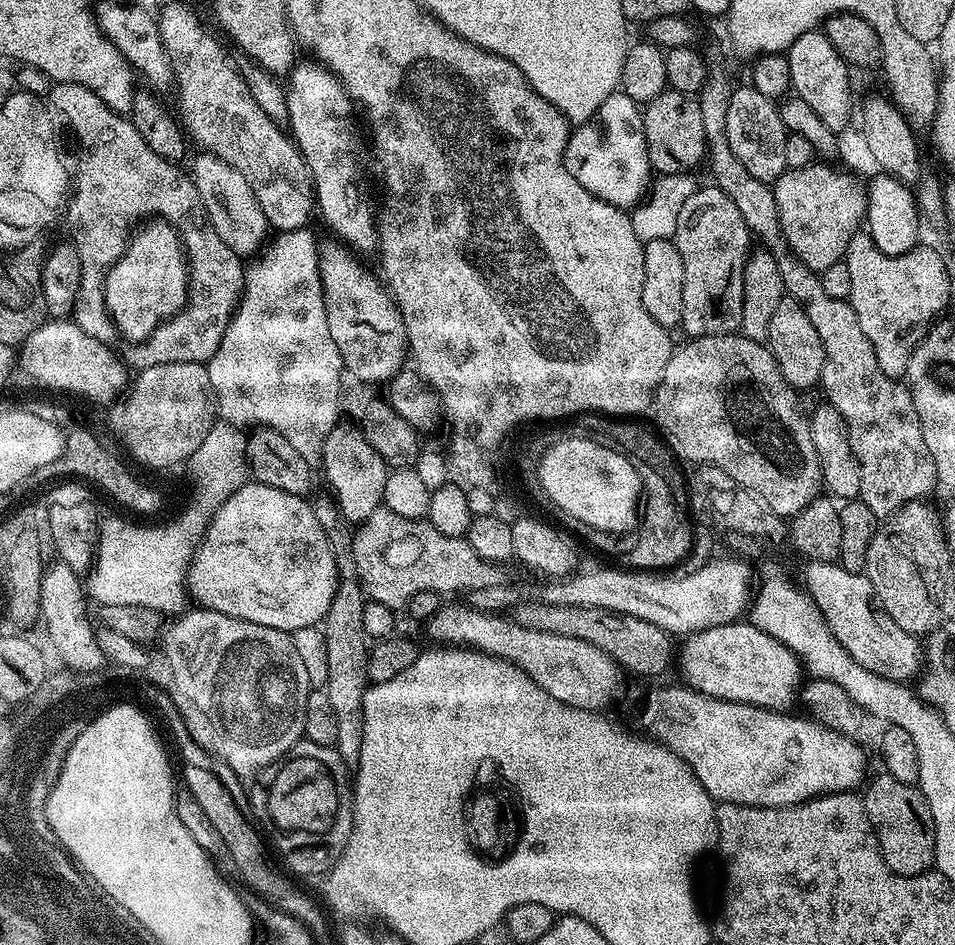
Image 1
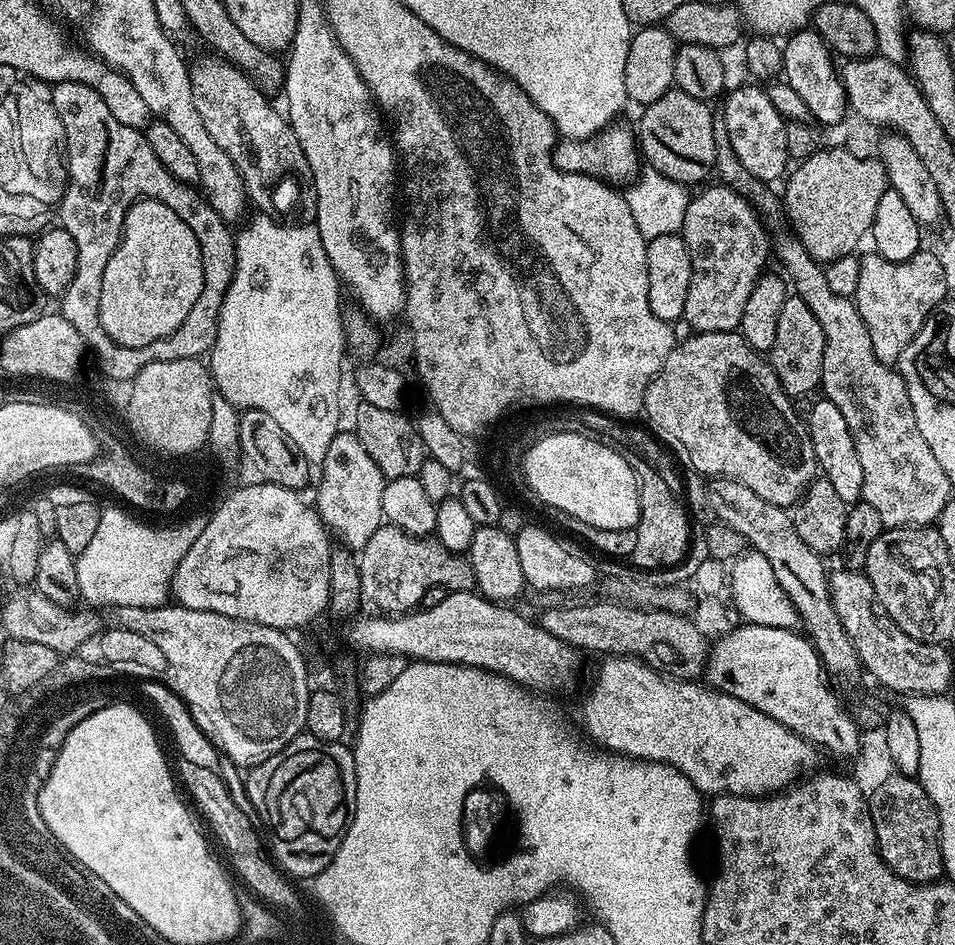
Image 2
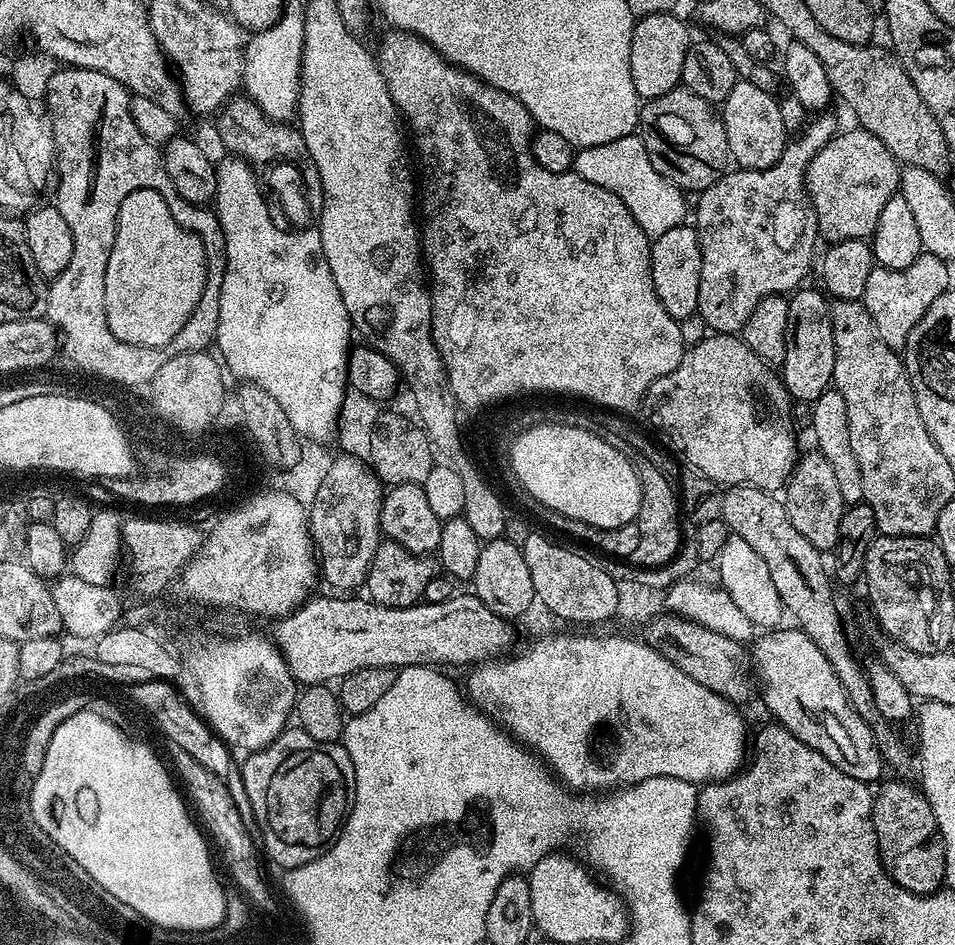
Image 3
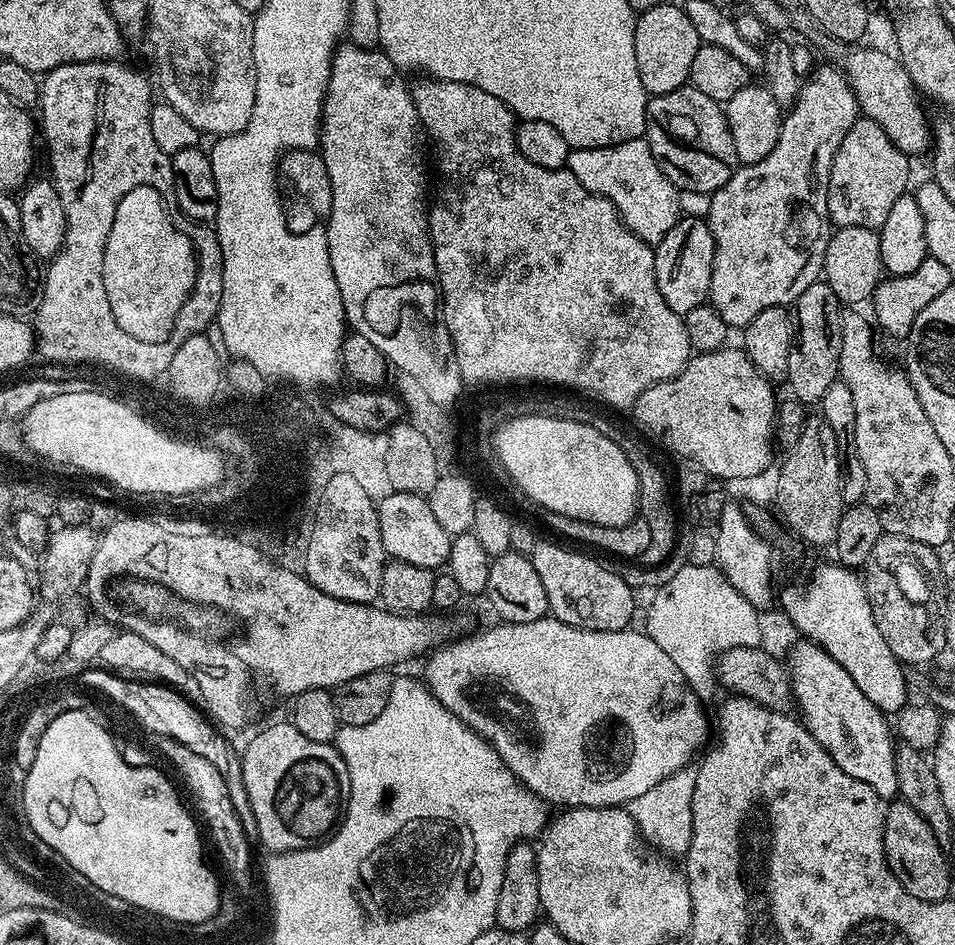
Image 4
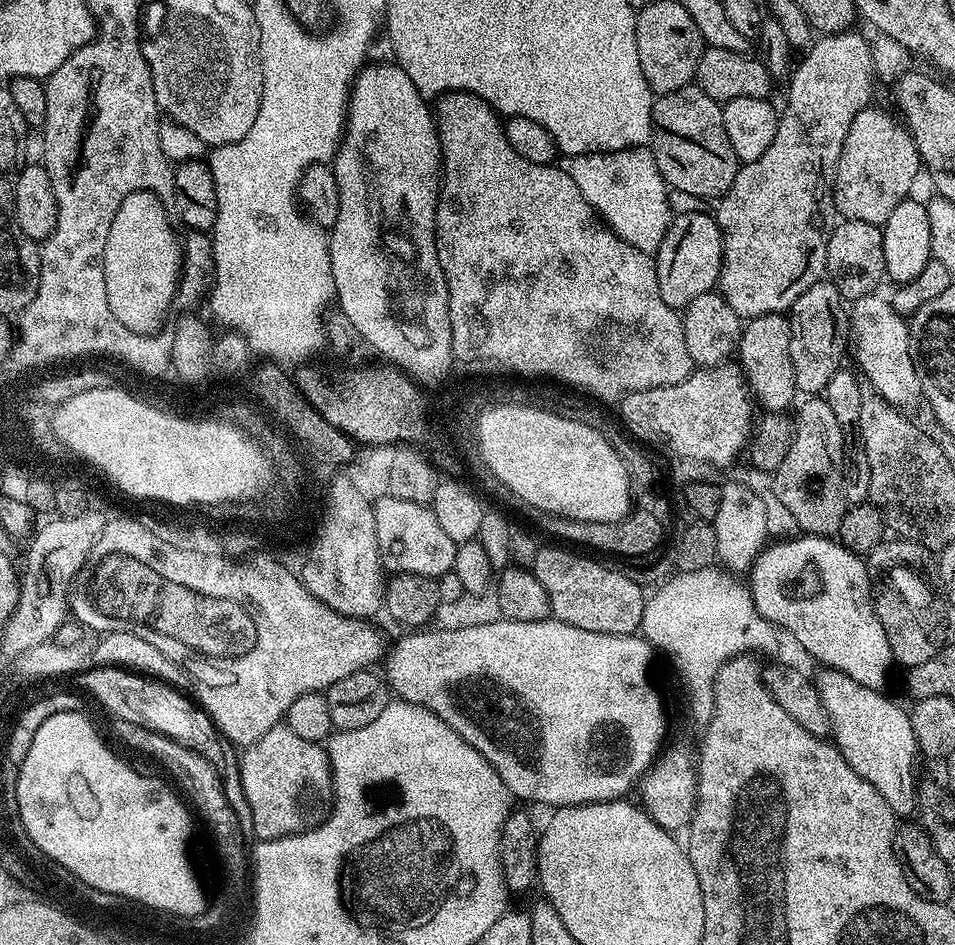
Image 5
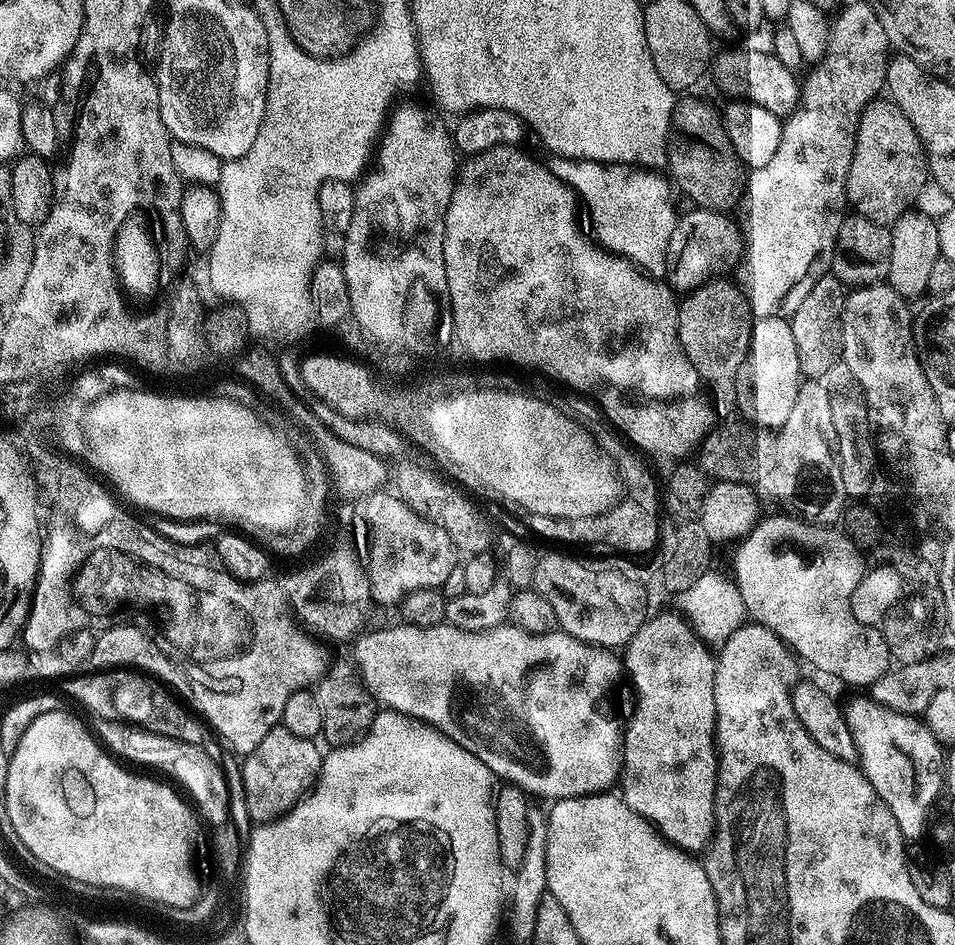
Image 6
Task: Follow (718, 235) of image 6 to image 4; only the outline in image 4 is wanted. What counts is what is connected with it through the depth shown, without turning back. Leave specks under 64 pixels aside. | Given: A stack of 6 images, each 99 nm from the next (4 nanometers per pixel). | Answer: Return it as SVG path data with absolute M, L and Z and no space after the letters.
M685 215L654 248L654 278L658 282L658 294L679 316L685 316L699 304L708 300L710 274L714 262L714 238L708 229L707 219Z

